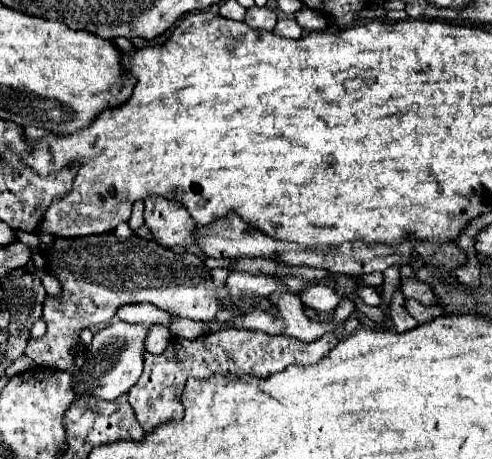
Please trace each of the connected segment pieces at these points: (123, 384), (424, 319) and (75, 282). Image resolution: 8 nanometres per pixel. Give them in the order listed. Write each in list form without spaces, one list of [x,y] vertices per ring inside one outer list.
[[[114,319],[108,327],[100,329],[86,351],[86,363],[82,365],[82,375],[74,377],[76,393],[82,395],[84,389],[90,389],[92,395],[98,399],[116,399],[128,393],[144,369],[144,353],[146,353],[144,341],[148,329],[150,325],[134,325],[134,323],[124,323],[120,319]]]
[[[408,299],[408,301],[406,301],[406,309],[408,309],[408,313],[410,313],[418,323],[428,323],[428,321],[432,321],[432,319],[444,315],[442,305],[438,305],[438,303],[434,303],[434,305],[422,305],[422,303],[416,301],[416,299]]]
[[[114,233],[70,239],[58,237],[54,247],[44,253],[50,257],[48,267],[64,285],[64,297],[60,301],[46,297],[42,317],[48,323],[48,331],[36,341],[30,339],[24,355],[40,367],[70,371],[72,375],[80,375],[80,367],[74,365],[72,355],[80,333],[98,323],[112,321],[118,307],[148,301],[180,319],[212,321],[220,311],[218,303],[226,297],[226,287],[214,285],[200,257],[192,253],[174,255],[172,249],[138,235],[128,239],[120,239]]]

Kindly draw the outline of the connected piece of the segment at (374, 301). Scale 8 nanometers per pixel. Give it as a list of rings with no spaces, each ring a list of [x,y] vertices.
[[[358,287],[356,295],[358,295],[358,297],[362,297],[368,305],[374,305],[374,307],[378,307],[378,305],[380,305],[380,295],[378,295],[378,291],[376,291],[376,289],[372,289],[372,287]]]

